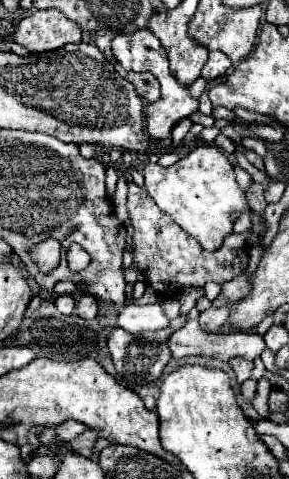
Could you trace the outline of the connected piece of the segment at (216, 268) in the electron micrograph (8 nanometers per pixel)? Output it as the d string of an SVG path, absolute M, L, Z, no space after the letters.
M129 182L127 212L135 230L135 258L131 268L141 270L159 296L173 296L181 286L205 286L207 282L223 284L243 274L247 268L247 238L251 232L227 236L223 246L215 252L203 250L195 238L161 212L153 198L133 182Z

